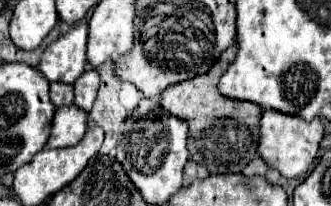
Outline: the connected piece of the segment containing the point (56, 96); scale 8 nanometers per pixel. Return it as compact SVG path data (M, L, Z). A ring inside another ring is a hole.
M52 82L50 84L50 98L54 106L68 106L74 102L74 86L64 82Z

